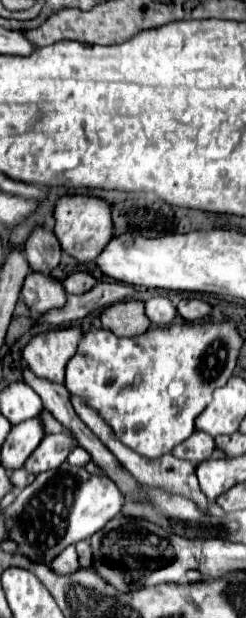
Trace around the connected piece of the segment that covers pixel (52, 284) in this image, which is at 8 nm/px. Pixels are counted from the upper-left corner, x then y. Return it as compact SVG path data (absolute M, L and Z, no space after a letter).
M29 273L23 283L25 305L31 309L33 315L43 315L51 309L61 309L67 303L67 293L61 281L51 275Z

